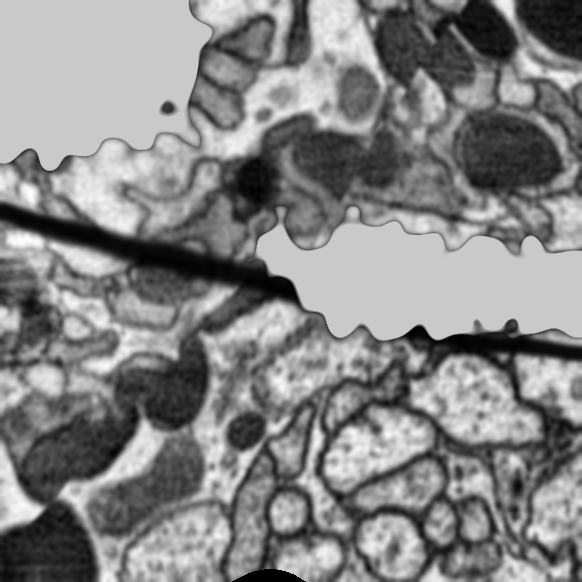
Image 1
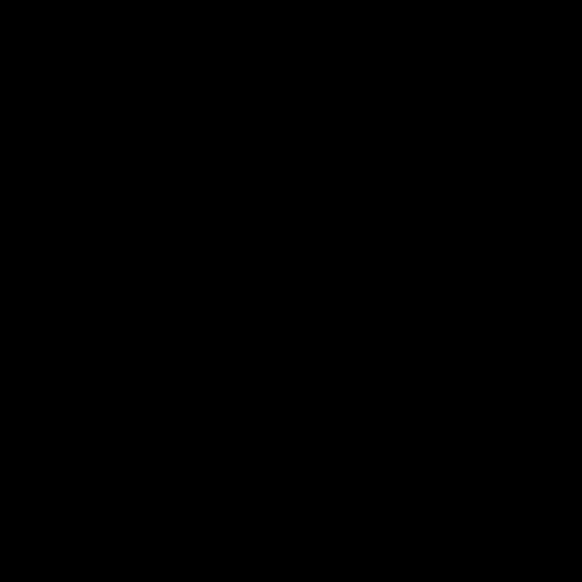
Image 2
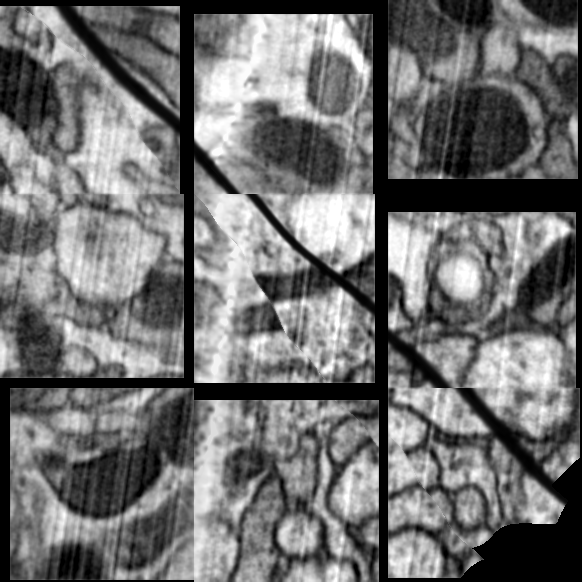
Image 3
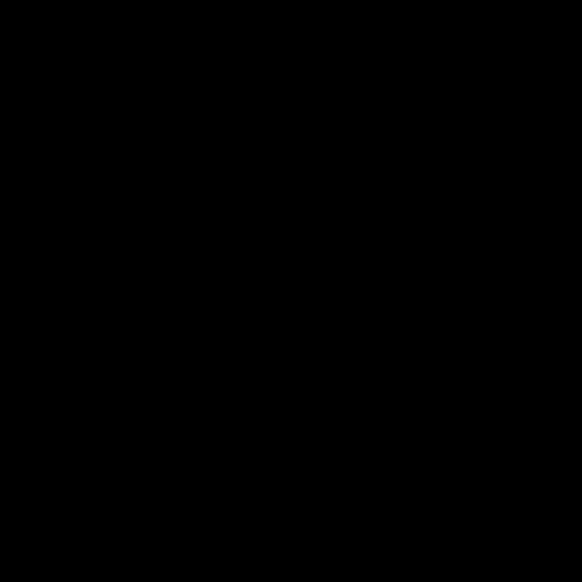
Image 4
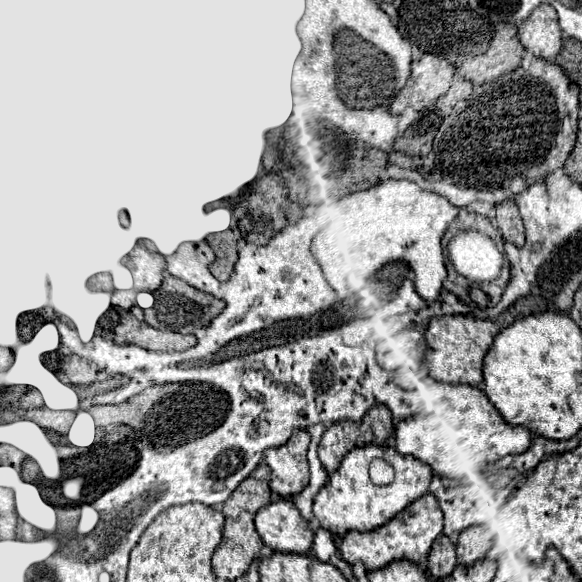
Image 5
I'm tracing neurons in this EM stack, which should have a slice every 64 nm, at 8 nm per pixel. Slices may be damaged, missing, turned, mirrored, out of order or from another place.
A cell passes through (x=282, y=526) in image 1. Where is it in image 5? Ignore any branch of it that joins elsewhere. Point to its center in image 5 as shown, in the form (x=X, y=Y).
(x=284, y=529)

